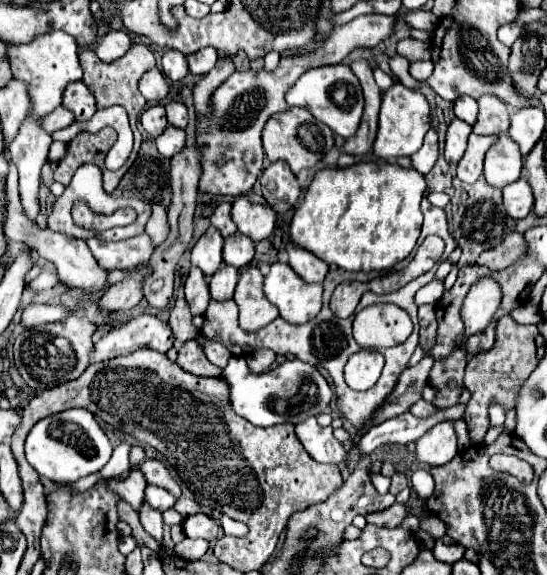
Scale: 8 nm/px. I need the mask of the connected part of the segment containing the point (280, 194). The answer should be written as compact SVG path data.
M285 161L267 165L263 169L263 175L259 177L259 181L261 181L263 197L275 209L275 213L289 211L301 195L299 183Z

